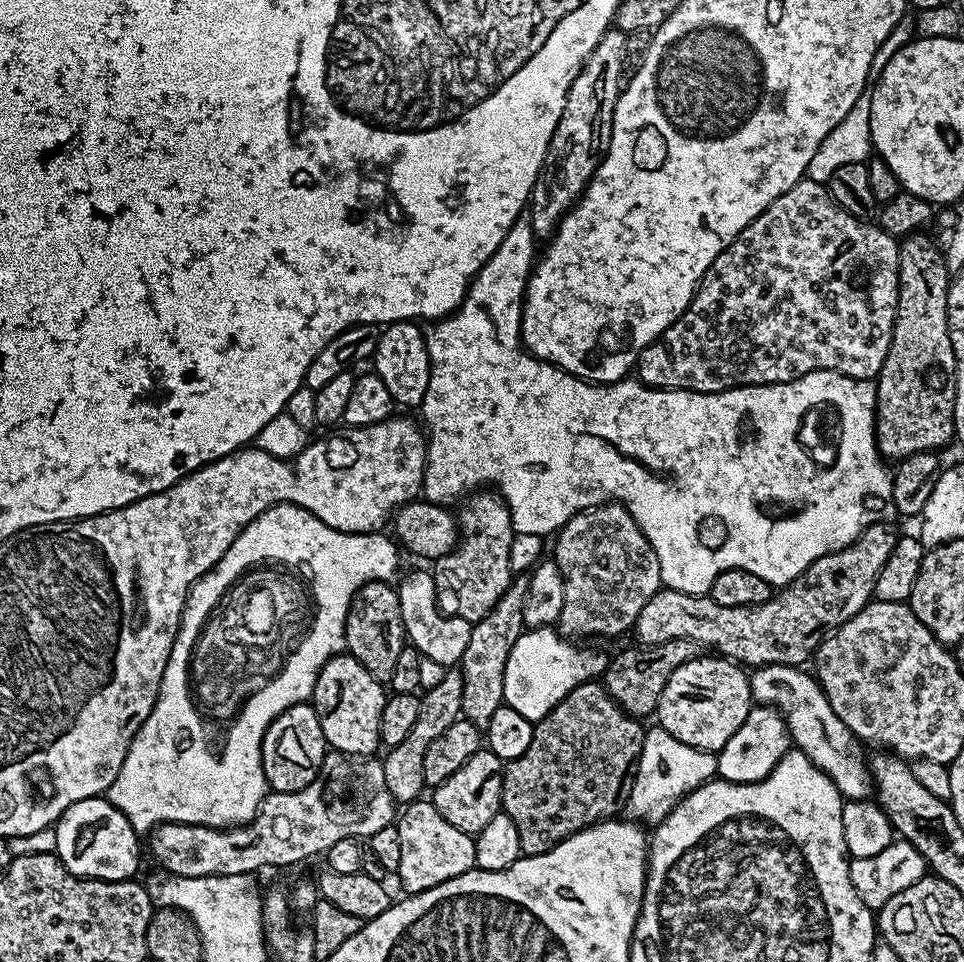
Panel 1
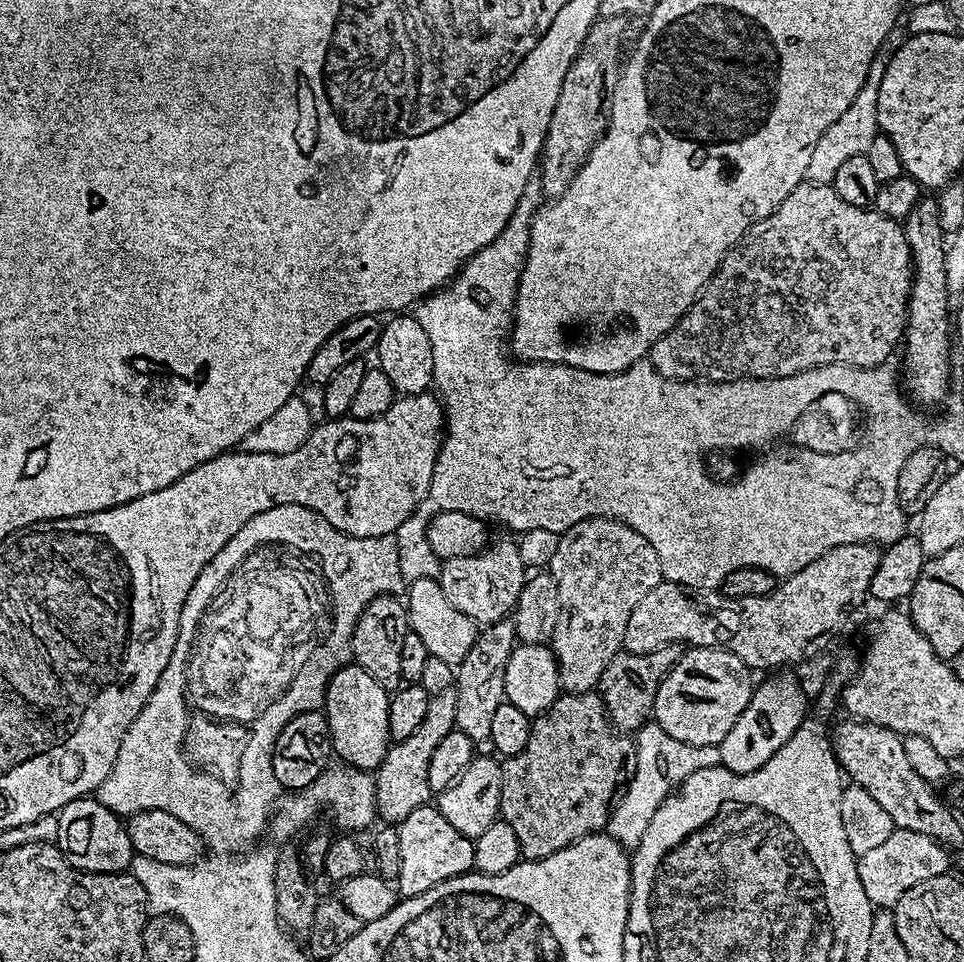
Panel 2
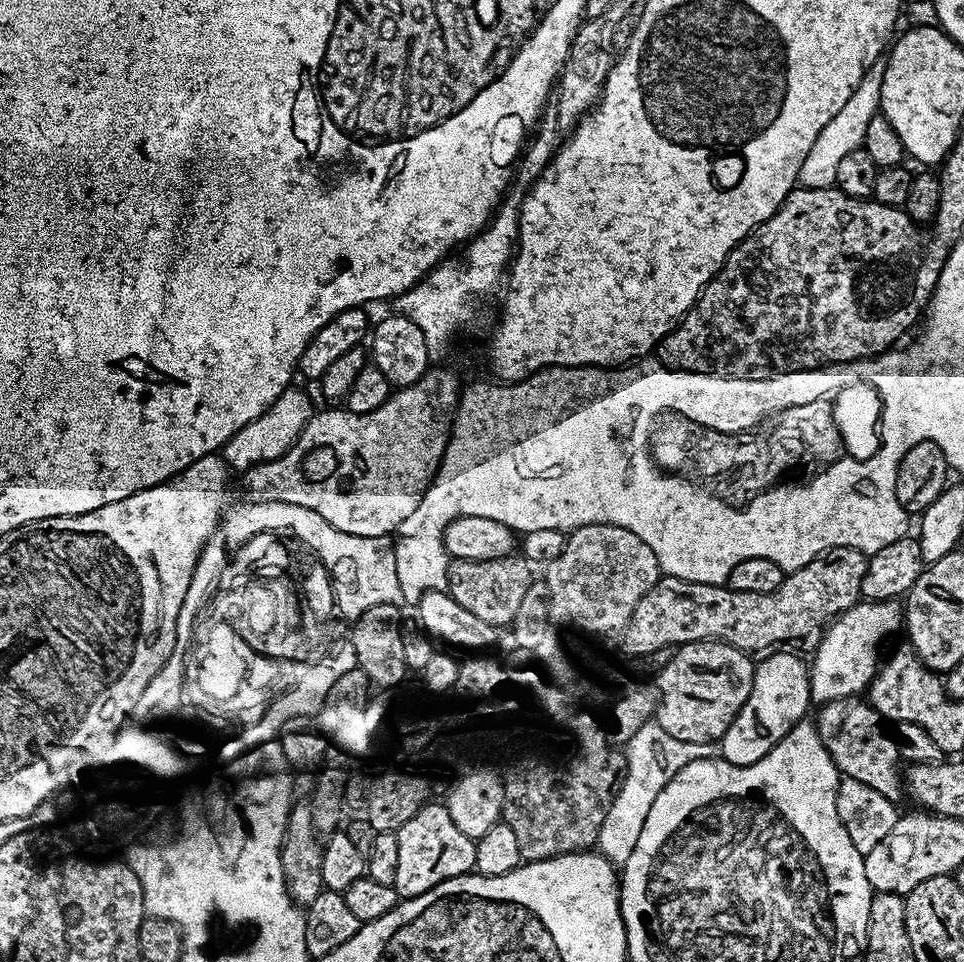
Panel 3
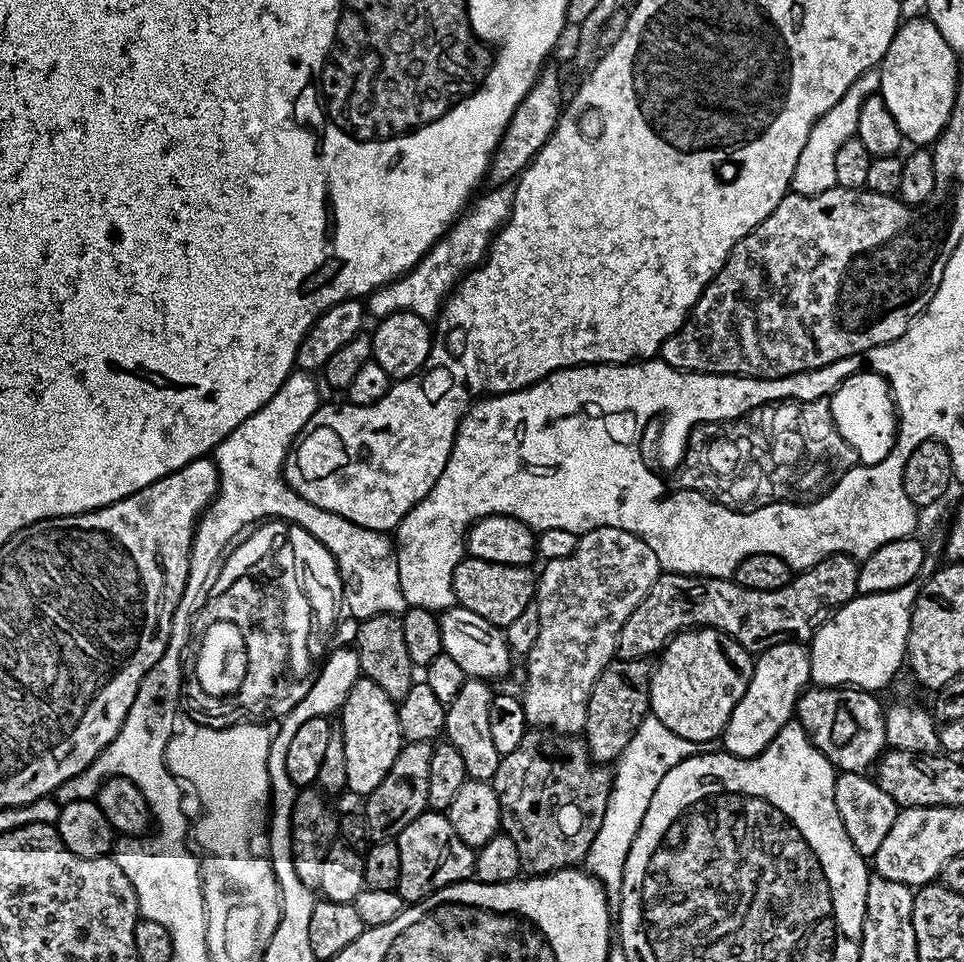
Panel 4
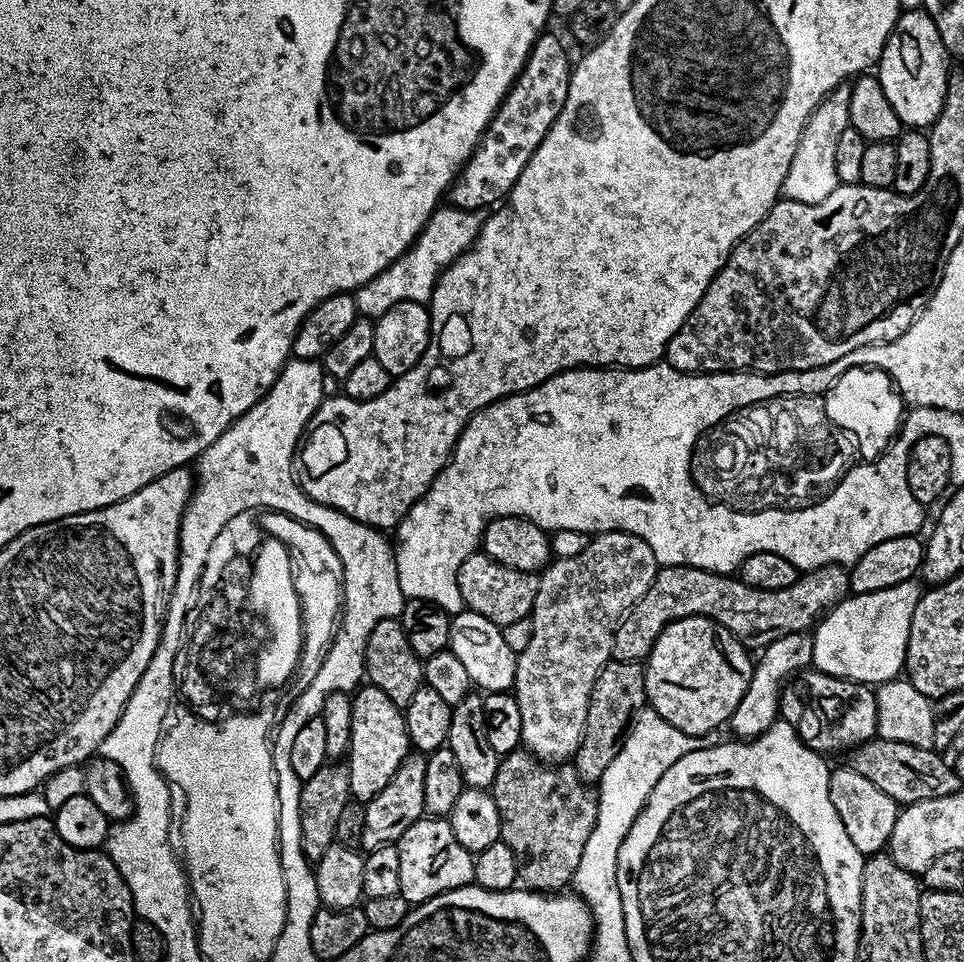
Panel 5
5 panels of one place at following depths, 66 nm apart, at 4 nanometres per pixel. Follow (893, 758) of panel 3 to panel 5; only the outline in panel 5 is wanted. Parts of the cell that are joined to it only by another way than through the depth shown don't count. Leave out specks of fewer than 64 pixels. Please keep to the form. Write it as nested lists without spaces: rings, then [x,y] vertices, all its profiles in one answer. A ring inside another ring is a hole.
[[[805,670],[780,689],[780,716],[807,748],[821,754],[847,753],[876,736],[876,694],[867,684]]]

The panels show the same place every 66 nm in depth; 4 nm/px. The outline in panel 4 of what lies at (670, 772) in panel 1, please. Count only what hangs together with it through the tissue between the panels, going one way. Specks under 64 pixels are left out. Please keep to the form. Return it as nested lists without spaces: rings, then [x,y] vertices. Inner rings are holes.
[[[649,714],[638,726],[634,738],[630,738],[620,759],[615,761],[612,789],[606,802],[606,818],[602,818],[602,826],[594,837],[586,861],[587,871],[600,883],[609,905],[616,906],[620,903],[626,854],[630,854],[630,846],[638,834],[638,826],[642,826],[642,818],[646,818],[646,806],[650,806],[650,798],[654,798],[654,790],[658,790],[658,782],[666,778],[666,770],[697,755],[697,752],[697,744],[686,738],[678,738],[674,730],[662,726],[657,716]]]

